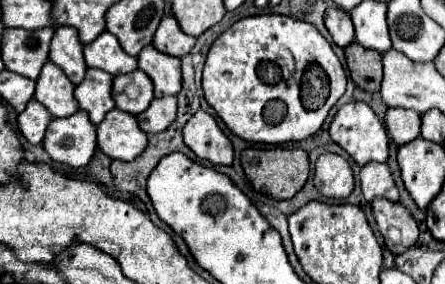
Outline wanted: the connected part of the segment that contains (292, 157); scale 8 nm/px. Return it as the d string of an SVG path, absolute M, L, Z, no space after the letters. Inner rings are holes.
M249 147L241 153L241 165L243 165L247 179L253 183L253 189L271 199L277 199L277 201L295 197L303 189L303 185L309 177L307 153L301 149L281 149L281 147L253 149L253 147Z

